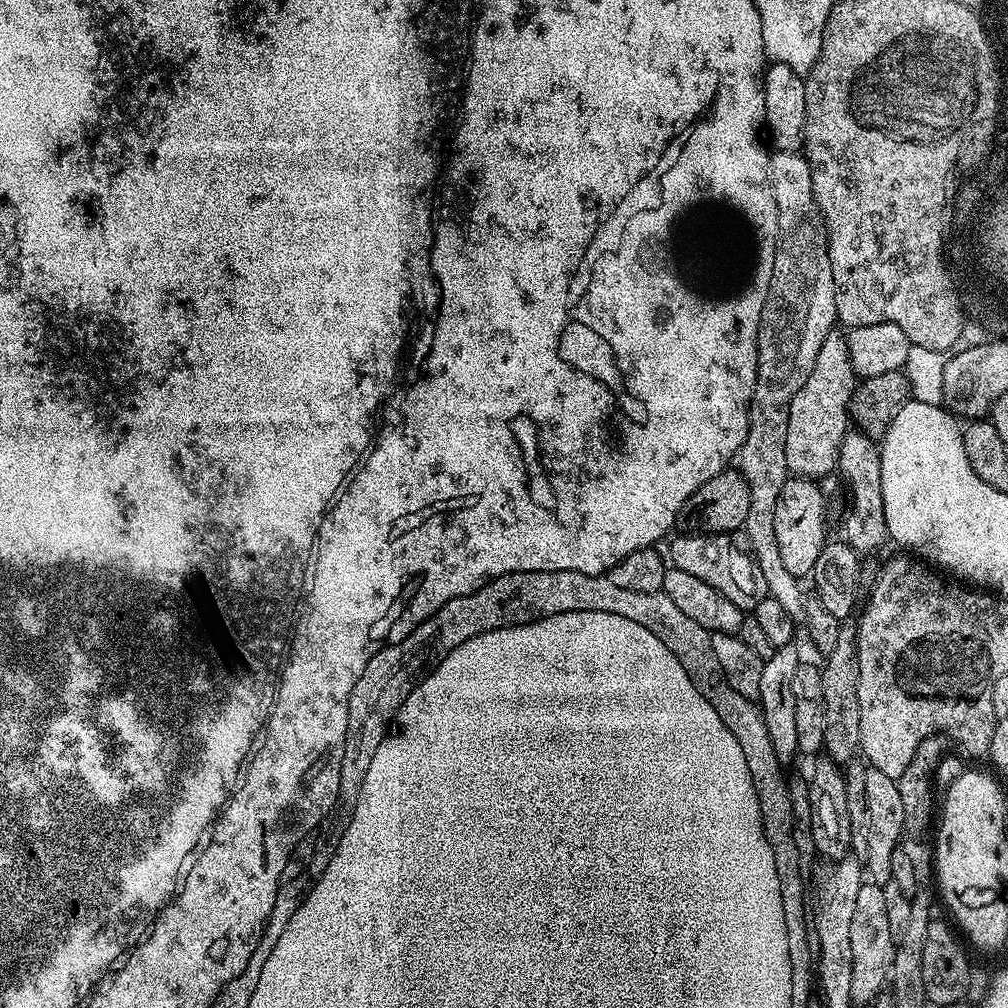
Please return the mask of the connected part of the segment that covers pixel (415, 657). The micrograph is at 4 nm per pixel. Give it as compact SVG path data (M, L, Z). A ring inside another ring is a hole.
M511 572L497 580L489 580L477 592L454 598L429 620L418 625L401 644L391 644L366 662L366 670L362 670L358 682L354 682L354 690L350 690L346 750L342 758L344 788L360 788L364 771L370 767L372 752L376 752L376 744L380 744L380 732L384 732L384 724L388 724L388 716L392 716L392 708L400 704L404 692L412 688L413 682L422 674L435 670L450 650L490 630L529 624L545 620L548 616L583 613L620 616L628 620L628 624L644 628L644 632L648 632L648 636L652 636L652 640L656 640L656 644L660 644L660 648L664 648L664 652L680 664L680 672L684 672L685 678L693 680L700 676L700 684L710 684L716 676L720 657L711 635L698 626L698 622L686 618L686 614L682 614L682 610L678 610L678 606L674 606L663 591L638 594L634 590L622 590L622 586L614 586L607 575Z

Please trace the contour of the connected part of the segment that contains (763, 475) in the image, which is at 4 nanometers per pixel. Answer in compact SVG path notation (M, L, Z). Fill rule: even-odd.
M773 151L768 157L768 185L772 187L772 193L776 199L776 209L780 212L780 230L786 237L788 235L788 244L784 242L777 243L776 257L774 258L774 270L770 278L770 286L768 287L768 297L764 303L762 310L762 318L758 326L758 338L756 339L756 393L752 395L752 406L748 409L748 433L744 439L744 444L738 453L738 468L744 473L746 482L750 486L750 514L746 514L746 522L742 529L743 535L748 535L746 541L747 547L753 556L756 557L758 566L762 570L762 578L766 578L766 586L768 587L768 595L774 598L774 602L779 602L786 609L786 614L790 614L792 620L800 622L805 616L804 601L806 593L800 589L801 581L794 574L790 574L790 570L786 570L786 566L782 564L782 554L778 550L778 534L774 528L774 522L778 515L778 498L782 494L784 484L790 479L790 473L786 466L786 422L788 421L788 404L794 398L794 394L798 394L798 390L802 390L802 386L806 382L806 378L810 378L810 370L814 370L814 362L818 362L818 354L822 350L822 342L826 342L826 338L837 327L836 319L836 295L834 294L834 278L832 277L832 263L830 262L830 254L828 253L828 245L826 243L825 233L822 231L819 223L812 224L808 228L808 211L813 211L814 201L812 198L812 171L808 165L808 159L800 152L778 152Z

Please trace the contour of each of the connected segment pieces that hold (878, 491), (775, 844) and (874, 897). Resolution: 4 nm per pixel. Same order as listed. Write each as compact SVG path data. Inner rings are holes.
M861 430L848 431L840 447L838 476L848 483L852 491L852 497L848 500L848 521L844 524L843 543L849 544L858 554L878 551L884 543L889 543L890 537L882 502L882 466L877 441Z
M766 722L760 723L760 728L728 728L734 738L738 738L738 746L742 746L742 754L746 754L746 761L752 765L750 778L756 787L758 794L758 806L762 814L762 826L766 838L770 842L770 850L774 854L774 860L780 860L780 872L778 882L783 884L784 904L788 904L788 930L792 943L793 971L795 976L808 976L808 951L805 941L804 918L800 916L800 880L796 876L796 864L798 863L797 847L794 846L794 838L791 837L792 818L791 802L788 793L789 781L784 778L785 769L775 756L774 745L767 733Z
M866 882L858 890L858 902L854 902L854 920L850 924L850 950L854 953L854 986L852 987L853 1005L868 1004L880 991L885 991L892 974L892 963L896 953L896 941L890 934L886 915L886 894L881 885Z

